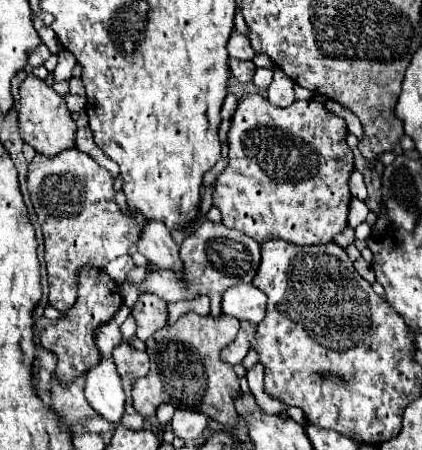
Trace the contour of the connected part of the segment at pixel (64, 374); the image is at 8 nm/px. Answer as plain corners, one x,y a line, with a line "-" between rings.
82,267
82,271
78,271
76,303
62,315
62,319
49,320
44,316
36,318
35,326
43,331
41,344
57,355
54,375
62,385
68,385
76,377
86,375
92,367
100,363
102,355
94,343
94,331
100,325
108,323
120,307
122,307
122,295
120,295
118,283
104,269

